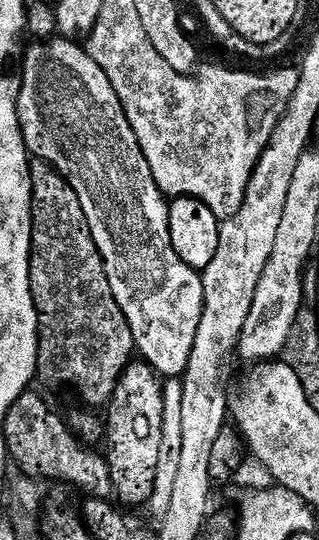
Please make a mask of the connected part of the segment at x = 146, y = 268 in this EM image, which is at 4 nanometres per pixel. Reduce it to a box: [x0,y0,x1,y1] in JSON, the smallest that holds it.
[16,38,204,377]

